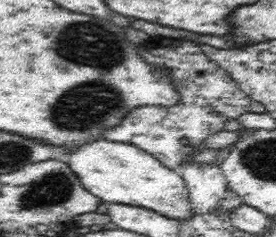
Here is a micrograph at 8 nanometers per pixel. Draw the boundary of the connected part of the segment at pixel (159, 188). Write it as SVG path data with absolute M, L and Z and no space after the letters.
M100 139L100 141L92 141L92 143L88 143L88 145L82 145L78 151L74 151L72 155L70 155L70 161L65 159L67 163L70 163L70 169L78 175L78 179L84 183L84 187L92 193L92 195L96 195L96 197L100 197L102 201L108 201L108 203L126 203L126 205L136 205L136 207L146 207L155 211L160 215L164 215L164 217L172 218L175 220L186 221L188 218L194 216L193 211L191 210L190 203L190 192L188 192L188 188L186 188L185 182L182 180L182 177L176 174L174 169L170 169L168 167L164 167L162 162L159 159L156 159L150 153L139 149L134 145L130 145L128 143L112 143L112 141L108 141L108 139Z

